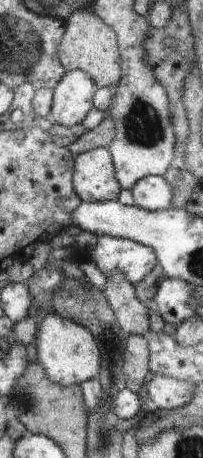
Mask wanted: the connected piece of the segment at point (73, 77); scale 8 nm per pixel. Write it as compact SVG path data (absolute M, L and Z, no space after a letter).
M83 70L64 72L63 80L53 90L50 114L46 117L55 125L80 125L94 107L95 83Z

